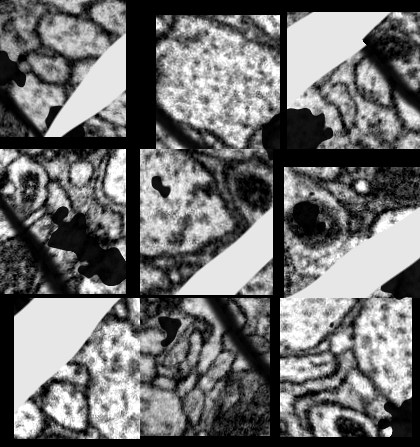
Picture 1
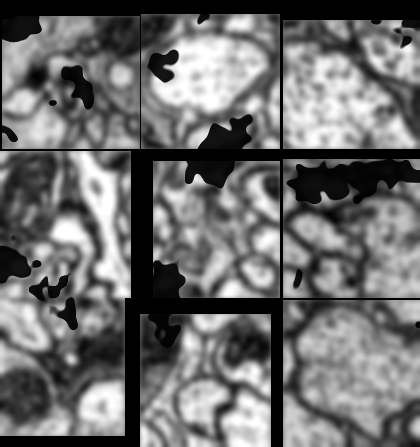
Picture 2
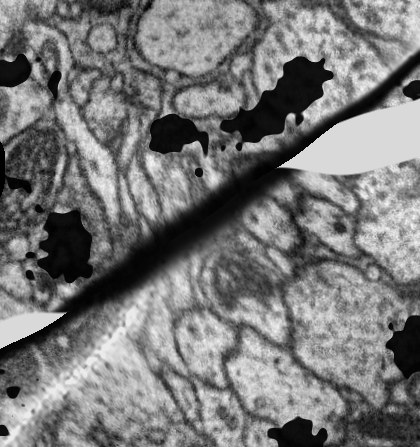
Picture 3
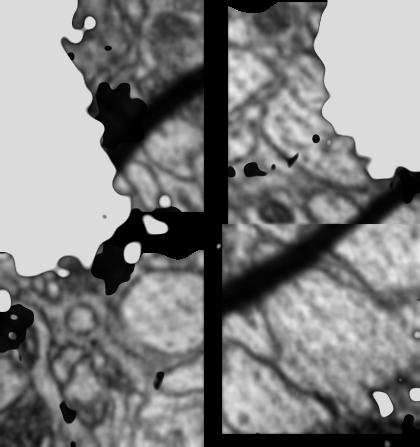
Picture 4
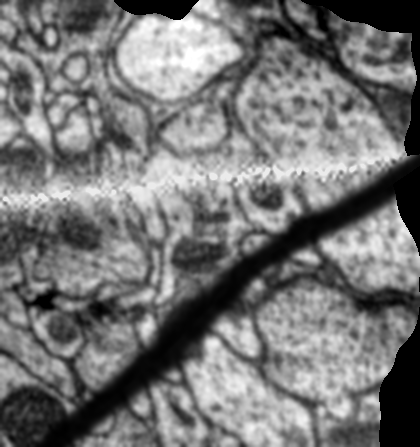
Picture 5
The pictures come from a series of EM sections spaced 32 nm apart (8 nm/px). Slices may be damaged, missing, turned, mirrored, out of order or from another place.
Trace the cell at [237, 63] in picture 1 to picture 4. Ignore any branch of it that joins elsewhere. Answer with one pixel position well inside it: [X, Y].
[336, 342]

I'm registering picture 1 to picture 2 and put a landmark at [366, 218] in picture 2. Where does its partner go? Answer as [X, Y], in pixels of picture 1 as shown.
[95, 347]

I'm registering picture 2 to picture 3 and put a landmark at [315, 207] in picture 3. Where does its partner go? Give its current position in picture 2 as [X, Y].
[331, 267]

